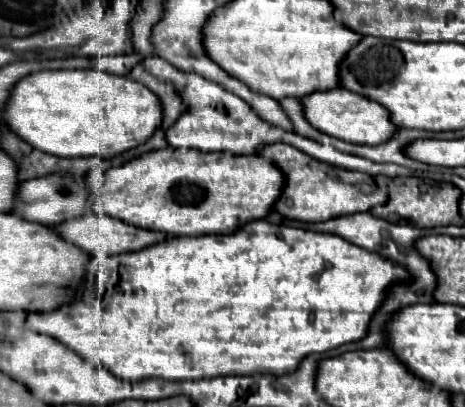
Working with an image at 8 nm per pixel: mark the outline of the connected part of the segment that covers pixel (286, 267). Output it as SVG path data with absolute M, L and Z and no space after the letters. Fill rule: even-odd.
M255 220L239 228L235 234L207 234L207 236L187 236L187 238L169 238L163 244L149 246L139 252L125 252L121 254L121 280L115 288L111 288L103 298L97 296L97 284L93 280L87 280L83 296L77 298L77 302L53 310L53 312L33 312L27 318L27 328L53 336L55 340L63 342L71 350L75 350L81 358L85 358L91 364L105 366L111 374L123 380L145 380L145 378L165 378L165 380L199 380L199 378L215 378L215 376L241 376L241 374L291 374L301 364L301 358L309 354L323 354L329 352L341 344L357 342L367 336L369 322L377 308L387 298L387 292L391 286L399 282L409 282L409 272L395 264L393 260L383 258L377 252L369 252L365 248L359 248L345 238L329 232L313 232L303 228L293 228L285 224L271 224L267 220ZM97 304L103 304L103 310L97 308Z

